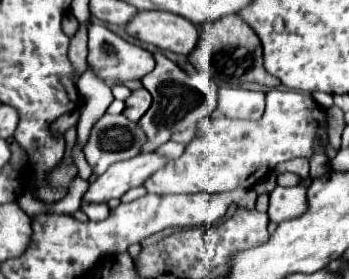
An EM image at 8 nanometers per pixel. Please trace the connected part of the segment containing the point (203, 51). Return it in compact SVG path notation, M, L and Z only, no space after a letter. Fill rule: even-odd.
M238 16L230 18L220 18L218 22L210 22L202 26L200 42L196 50L190 54L190 62L196 68L206 68L212 72L214 82L220 86L240 86L244 82L254 82L254 84L264 84L268 88L280 86L280 80L272 74L266 72L264 62L262 62L262 44L254 30Z

